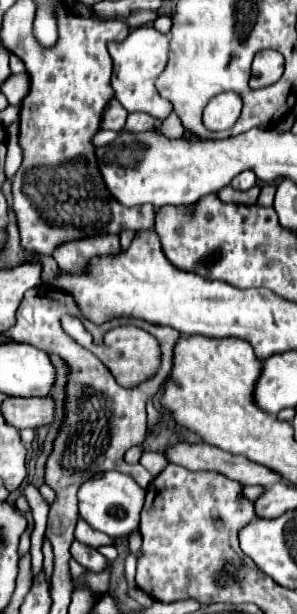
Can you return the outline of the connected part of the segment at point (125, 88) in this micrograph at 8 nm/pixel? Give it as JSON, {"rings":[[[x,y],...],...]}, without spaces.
{"rings":[[[150,25],[136,27],[128,33],[128,37],[120,43],[110,43],[110,55],[114,59],[114,73],[112,73],[112,89],[114,97],[122,103],[128,113],[144,111],[156,119],[166,119],[172,113],[172,105],[164,101],[154,87],[154,79],[164,71],[166,57],[168,57],[168,37],[156,31]]]}

